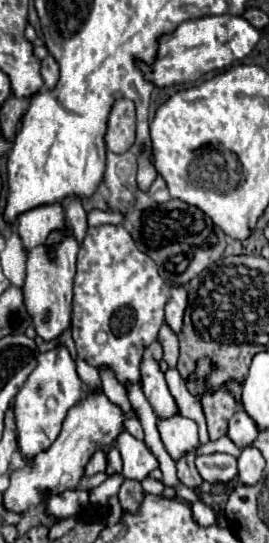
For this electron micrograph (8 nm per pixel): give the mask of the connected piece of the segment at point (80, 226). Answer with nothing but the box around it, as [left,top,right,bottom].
[66,198,88,244]

